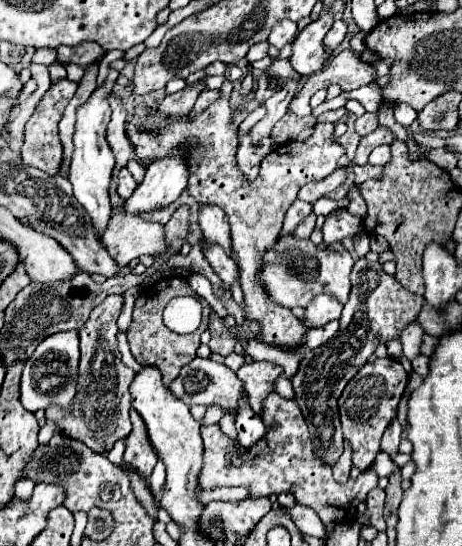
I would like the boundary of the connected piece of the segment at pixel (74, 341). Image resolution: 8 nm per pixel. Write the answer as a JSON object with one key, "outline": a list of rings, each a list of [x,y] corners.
{"outline":[[[78,330],[58,332],[48,336],[38,344],[34,356],[24,362],[22,384],[20,384],[20,400],[26,410],[46,410],[50,404],[62,404],[64,408],[74,398],[74,380],[78,376]]]}

